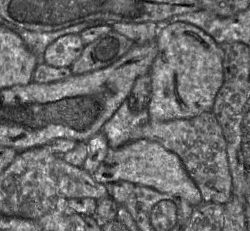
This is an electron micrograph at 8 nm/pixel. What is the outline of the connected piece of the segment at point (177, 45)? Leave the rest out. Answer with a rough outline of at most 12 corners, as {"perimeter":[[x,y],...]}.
{"perimeter":[[164,24],[151,65],[151,121],[212,111],[219,45]]}

